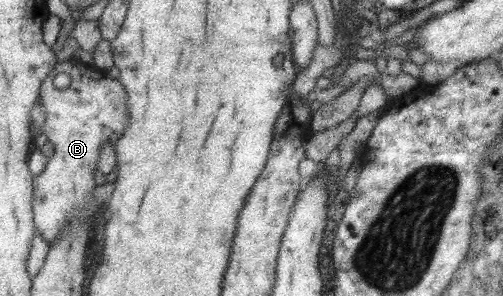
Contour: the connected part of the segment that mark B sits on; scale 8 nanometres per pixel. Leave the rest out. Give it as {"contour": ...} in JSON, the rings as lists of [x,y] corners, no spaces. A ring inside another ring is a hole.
{"contour":[[[68,60],[57,63],[42,82],[39,92],[40,102],[46,108],[46,121],[43,133],[54,144],[54,154],[42,174],[33,176],[33,217],[34,228],[42,233],[48,245],[56,241],[62,227],[76,217],[78,221],[94,222],[100,212],[94,210],[94,176],[98,170],[100,147],[110,141],[116,144],[118,137],[128,125],[128,92],[120,79],[111,78],[106,71],[100,72],[89,65]],[[70,74],[72,80],[68,87],[57,88],[54,76]]]}

